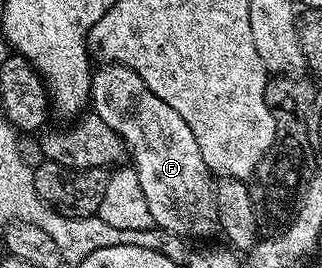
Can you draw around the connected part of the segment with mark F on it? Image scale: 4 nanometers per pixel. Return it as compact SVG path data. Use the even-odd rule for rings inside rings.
M100 64L91 75L89 105L124 141L130 164L141 179L149 215L153 215L158 228L184 239L220 232L215 181L205 159L201 159L201 147L197 147L189 123L165 99L157 99L145 87L141 75L124 65Z

